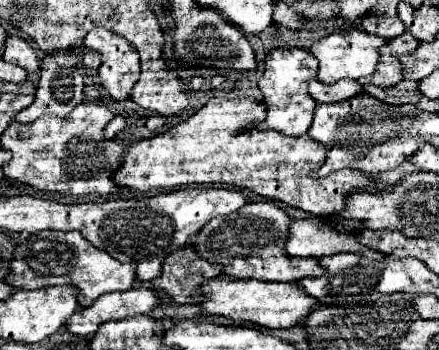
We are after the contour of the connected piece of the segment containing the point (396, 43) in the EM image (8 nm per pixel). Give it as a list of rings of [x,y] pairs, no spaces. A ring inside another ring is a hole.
[[[404,33],[400,37],[394,37],[388,41],[388,45],[380,47],[380,53],[382,55],[392,55],[392,57],[402,57],[402,55],[408,55],[408,53],[414,53],[418,49],[420,41],[416,41],[410,33]]]

